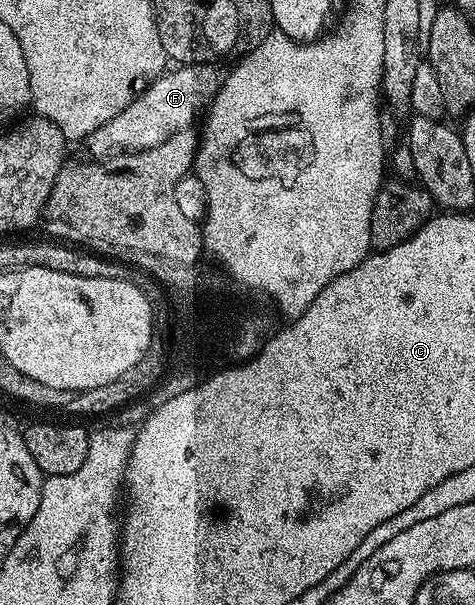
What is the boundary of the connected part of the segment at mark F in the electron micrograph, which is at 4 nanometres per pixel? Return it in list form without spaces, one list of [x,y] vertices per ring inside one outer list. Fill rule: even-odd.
[[[211,63],[201,65],[179,65],[178,67],[168,68],[159,74],[154,81],[148,84],[124,109],[120,109],[118,115],[109,119],[104,125],[94,126],[85,138],[85,146],[92,153],[92,158],[107,159],[103,157],[115,157],[120,153],[139,153],[143,149],[152,149],[165,139],[182,134],[186,125],[191,125],[195,121],[195,116],[202,114],[210,106],[218,93],[221,84],[221,73],[215,70],[216,66]]]

